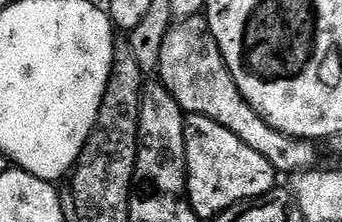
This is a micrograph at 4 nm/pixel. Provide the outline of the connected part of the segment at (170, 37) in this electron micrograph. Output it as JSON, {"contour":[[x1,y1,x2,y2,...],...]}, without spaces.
{"contour":[[204,17,174,21,166,34,166,39,163,40,163,46,155,55,157,55,157,70,161,73,159,75,161,85,167,88,167,92,171,92,179,108,186,114,207,116,215,120,215,124,223,124,223,128,235,132,235,136,239,136,243,144,255,148,255,152,259,152,259,156,263,156,263,160,267,160,273,169,282,175,290,176,312,170,318,165,317,150,313,147,316,145,312,141,292,138,271,128,271,124,267,124,267,120,263,120,259,112,255,112,255,108,247,104,243,92,239,92,223,60,219,44]]}

